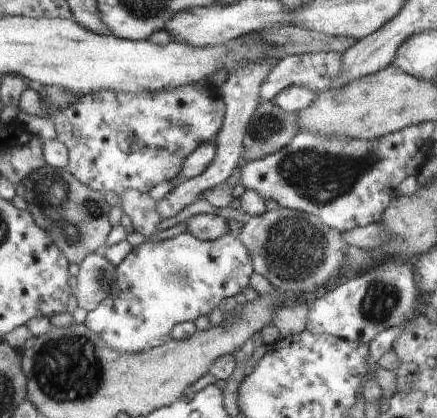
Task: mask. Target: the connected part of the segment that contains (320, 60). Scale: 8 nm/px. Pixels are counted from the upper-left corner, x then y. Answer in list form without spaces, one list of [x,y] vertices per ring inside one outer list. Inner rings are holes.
[[[336,51],[283,55],[280,61],[274,65],[274,69],[270,70],[264,83],[262,83],[262,87],[260,87],[261,101],[272,101],[280,91],[291,85],[308,87],[308,89],[318,93],[325,92],[330,89],[330,85],[340,77],[340,73],[343,71],[342,54],[336,53]]]

